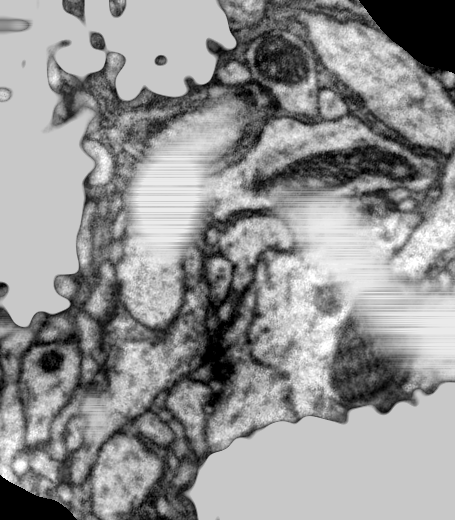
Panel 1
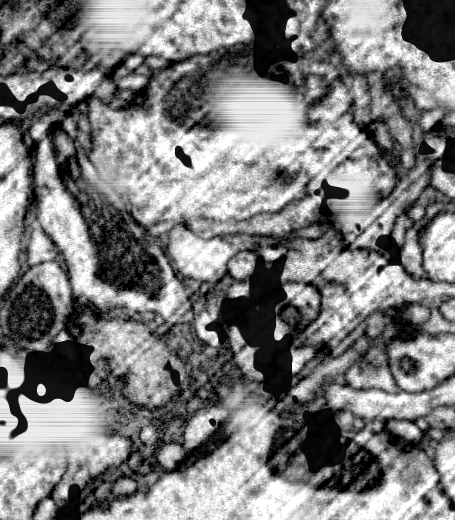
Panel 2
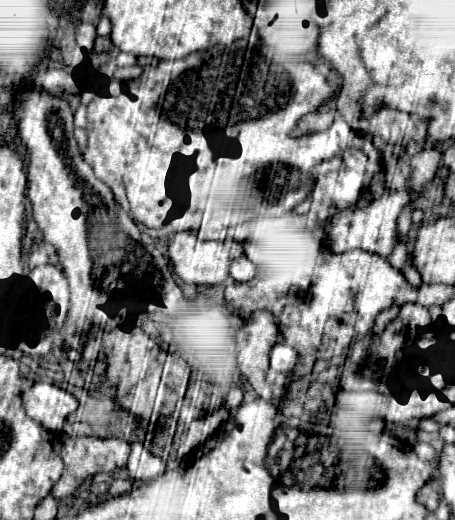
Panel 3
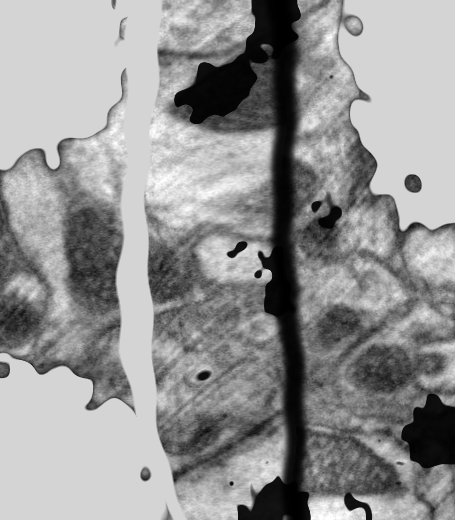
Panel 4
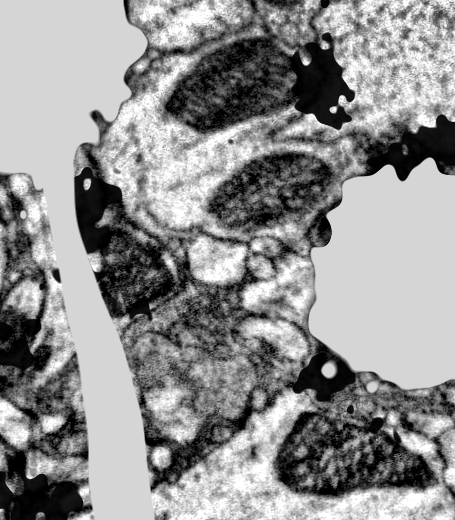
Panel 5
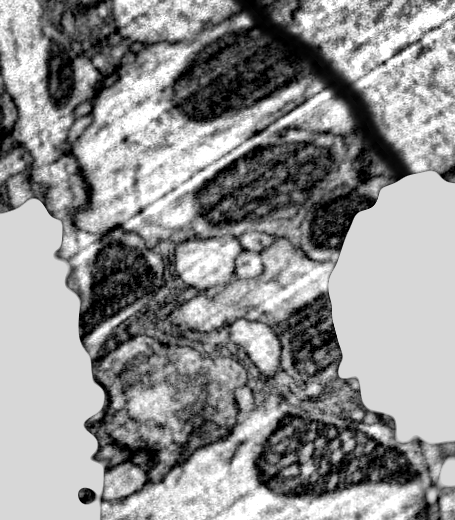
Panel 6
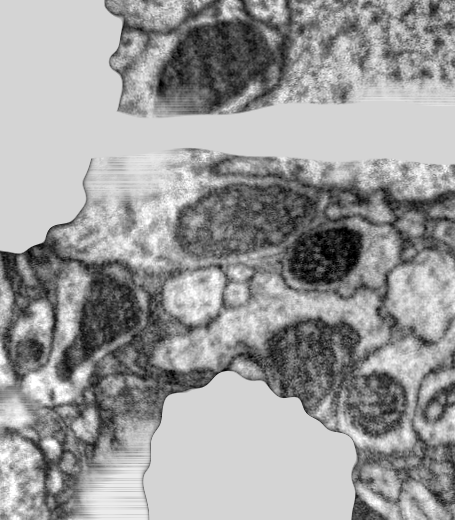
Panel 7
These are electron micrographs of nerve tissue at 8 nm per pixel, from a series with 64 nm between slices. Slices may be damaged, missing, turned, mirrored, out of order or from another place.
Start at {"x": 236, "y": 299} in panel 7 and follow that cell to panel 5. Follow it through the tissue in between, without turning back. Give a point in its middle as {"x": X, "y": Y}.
{"x": 262, "y": 268}

